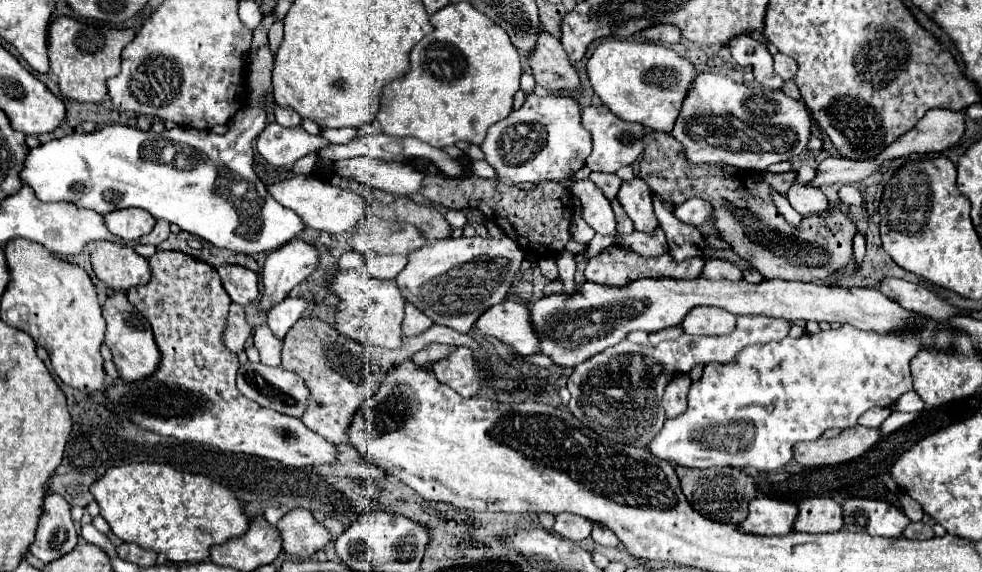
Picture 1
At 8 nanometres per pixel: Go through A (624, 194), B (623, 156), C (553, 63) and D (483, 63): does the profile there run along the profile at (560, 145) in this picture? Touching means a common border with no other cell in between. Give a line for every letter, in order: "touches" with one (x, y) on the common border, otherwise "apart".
A: apart
B: touches (589, 132)
C: touches (558, 92)
D: touches (495, 123)

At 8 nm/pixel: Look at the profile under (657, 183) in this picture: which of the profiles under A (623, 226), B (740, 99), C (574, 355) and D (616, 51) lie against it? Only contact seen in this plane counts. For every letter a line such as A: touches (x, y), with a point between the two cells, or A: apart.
A: apart
B: touches (706, 164)
C: touches (796, 280)
D: touches (658, 130)

